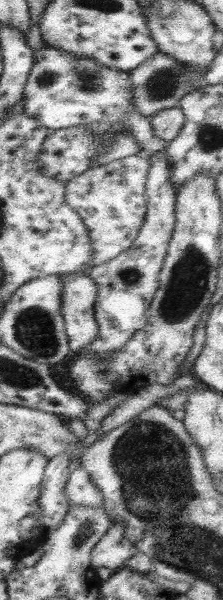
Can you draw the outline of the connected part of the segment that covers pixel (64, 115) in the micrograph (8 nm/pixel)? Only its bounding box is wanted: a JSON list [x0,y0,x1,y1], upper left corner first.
[22,45,168,158]

